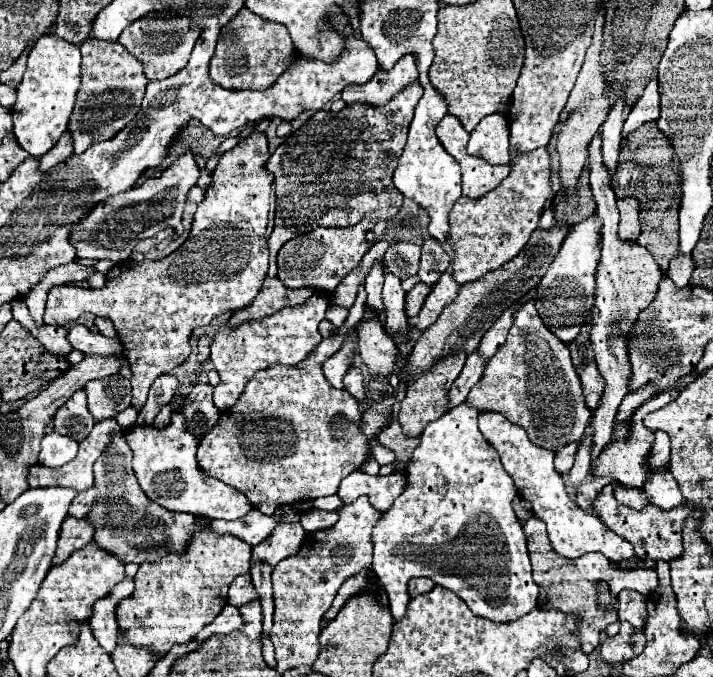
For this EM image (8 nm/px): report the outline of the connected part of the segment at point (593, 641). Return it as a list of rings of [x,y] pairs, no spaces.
[[[531,516],[529,520],[523,522],[523,530],[527,536],[527,548],[529,548],[529,558],[533,564],[533,580],[539,586],[539,600],[537,600],[537,608],[541,610],[561,610],[567,616],[573,616],[575,620],[579,620],[577,624],[577,638],[579,638],[579,646],[583,648],[581,652],[589,654],[599,646],[599,634],[605,626],[613,624],[617,620],[615,612],[603,610],[597,604],[595,598],[595,588],[599,580],[605,580],[609,584],[611,594],[619,594],[621,590],[629,588],[629,590],[637,590],[641,594],[651,594],[657,586],[657,574],[653,568],[617,568],[613,566],[603,554],[599,552],[591,552],[591,554],[583,554],[577,560],[569,560],[563,558],[561,554],[557,554],[555,550],[551,550],[551,544],[547,542],[547,530],[545,530],[545,522],[541,522],[539,518]]]

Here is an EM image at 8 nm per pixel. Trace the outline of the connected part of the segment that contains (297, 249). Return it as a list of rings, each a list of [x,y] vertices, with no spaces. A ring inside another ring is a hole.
[[[359,222],[349,228],[315,228],[307,234],[301,234],[281,246],[277,254],[277,278],[287,288],[311,288],[315,292],[331,292],[335,286],[361,262],[363,254],[371,248],[365,240],[367,230],[377,230],[377,236],[383,234],[385,222]]]

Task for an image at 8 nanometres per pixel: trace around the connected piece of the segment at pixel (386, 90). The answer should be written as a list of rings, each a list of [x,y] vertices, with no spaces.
[[[403,56],[393,70],[377,70],[375,76],[367,84],[351,84],[341,92],[347,104],[367,104],[367,106],[383,106],[395,94],[405,90],[409,84],[417,80],[415,56]]]

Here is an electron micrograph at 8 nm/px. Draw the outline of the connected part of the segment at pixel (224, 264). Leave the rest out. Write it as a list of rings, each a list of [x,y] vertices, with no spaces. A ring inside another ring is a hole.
[[[251,134],[241,140],[235,148],[225,152],[213,170],[211,186],[205,190],[205,198],[199,204],[189,238],[177,252],[169,254],[157,262],[135,262],[125,260],[115,264],[107,272],[107,282],[101,290],[81,288],[75,284],[53,286],[49,291],[44,313],[44,323],[53,326],[67,326],[77,320],[83,312],[93,312],[95,316],[109,318],[117,330],[117,336],[125,348],[125,358],[129,360],[133,378],[133,400],[131,406],[141,412],[147,400],[147,392],[159,374],[171,372],[181,365],[191,354],[191,332],[197,326],[209,326],[219,314],[235,312],[247,308],[259,294],[265,274],[267,274],[267,214],[269,214],[269,194],[273,184],[273,174],[265,168],[269,160],[265,134]]]

